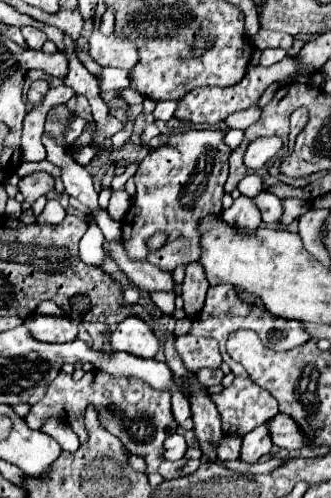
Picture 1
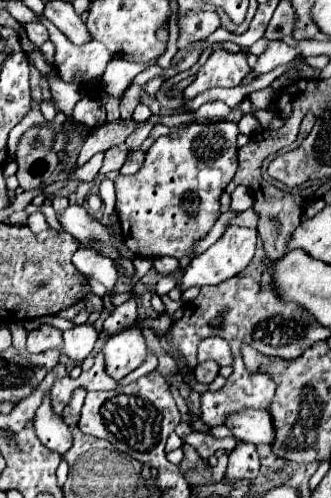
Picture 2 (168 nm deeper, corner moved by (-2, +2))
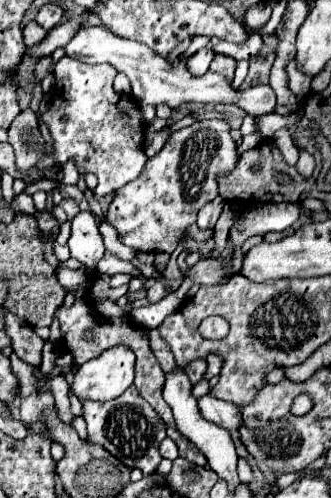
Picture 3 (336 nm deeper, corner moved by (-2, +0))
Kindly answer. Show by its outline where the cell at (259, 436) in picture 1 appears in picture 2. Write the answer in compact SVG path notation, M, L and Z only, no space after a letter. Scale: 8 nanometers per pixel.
M239 442L237 448L229 454L229 466L227 466L227 482L229 480L241 480L241 478L255 478L259 474L259 454L255 444Z

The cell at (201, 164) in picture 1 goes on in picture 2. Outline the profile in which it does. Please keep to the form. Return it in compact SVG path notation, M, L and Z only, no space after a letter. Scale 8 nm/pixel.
M231 120L211 124L187 124L167 136L159 136L147 150L141 170L133 176L117 176L119 226L127 248L141 258L183 258L203 240L221 216L221 194L237 170L237 124Z

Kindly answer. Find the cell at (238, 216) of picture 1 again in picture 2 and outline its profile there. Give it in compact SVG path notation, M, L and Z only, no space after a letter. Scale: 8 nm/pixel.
M227 226L223 236L219 238L219 242L215 242L211 248L207 248L203 254L199 254L191 260L191 264L187 266L185 276L181 280L181 290L187 290L191 286L219 284L219 282L239 274L253 258L255 240L257 240L257 230L243 226Z

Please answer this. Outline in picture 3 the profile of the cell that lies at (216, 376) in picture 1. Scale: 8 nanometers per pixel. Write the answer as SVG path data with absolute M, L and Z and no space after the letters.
M197 358L197 360L193 360L193 362L189 362L189 364L185 366L185 372L187 372L191 384L197 384L197 382L203 378L205 368L207 368L207 362L205 362L203 358Z

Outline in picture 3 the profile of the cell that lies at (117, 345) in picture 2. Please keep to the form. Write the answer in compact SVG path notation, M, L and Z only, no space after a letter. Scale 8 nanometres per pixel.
M115 346L77 368L71 392L79 400L113 400L133 384L133 370L135 354L129 348Z

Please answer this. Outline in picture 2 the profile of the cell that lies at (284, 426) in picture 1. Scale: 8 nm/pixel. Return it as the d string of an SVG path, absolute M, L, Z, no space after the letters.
M245 410L227 418L225 426L233 432L237 440L253 444L273 444L275 424L267 410Z

